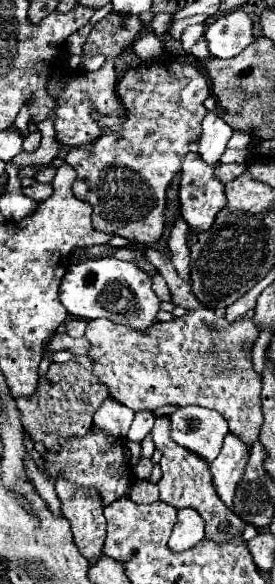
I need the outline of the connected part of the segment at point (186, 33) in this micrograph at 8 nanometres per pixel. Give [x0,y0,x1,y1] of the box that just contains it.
[181,24,205,52]

